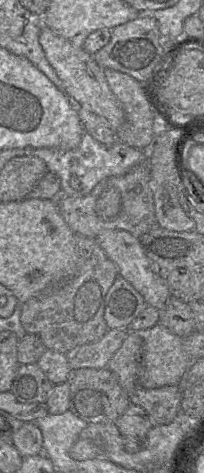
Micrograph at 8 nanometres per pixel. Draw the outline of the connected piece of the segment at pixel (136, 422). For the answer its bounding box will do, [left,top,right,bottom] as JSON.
[115,403,154,453]

